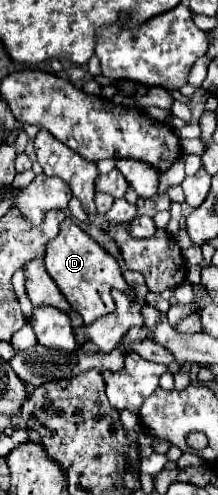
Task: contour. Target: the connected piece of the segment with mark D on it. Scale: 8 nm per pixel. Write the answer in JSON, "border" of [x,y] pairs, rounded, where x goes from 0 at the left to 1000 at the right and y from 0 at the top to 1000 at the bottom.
{"border":[[[303,438],[275,455],[275,475],[229,487],[211,499],[211,543],[229,560],[257,568],[266,584],[294,592],[303,608],[349,624],[385,657],[422,657],[440,644],[495,636],[514,628],[514,584],[550,584],[587,592],[596,576],[569,568],[550,535],[514,515],[495,515],[422,479],[404,479],[321,438]]]}

